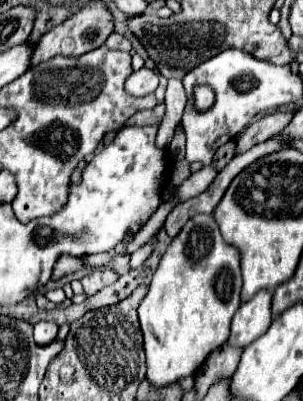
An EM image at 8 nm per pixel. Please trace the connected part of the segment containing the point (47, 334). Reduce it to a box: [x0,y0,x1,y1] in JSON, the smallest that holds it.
[35,322,59,344]

